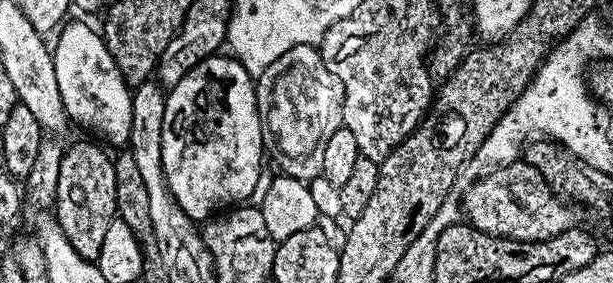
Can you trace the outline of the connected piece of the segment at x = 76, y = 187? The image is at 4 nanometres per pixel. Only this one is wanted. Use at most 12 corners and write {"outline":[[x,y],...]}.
{"outline":[[94,143],[61,153],[54,217],[96,262],[117,217],[113,159]]}

